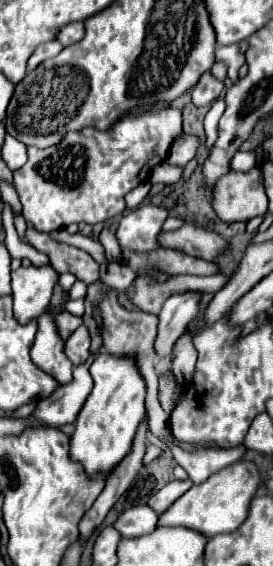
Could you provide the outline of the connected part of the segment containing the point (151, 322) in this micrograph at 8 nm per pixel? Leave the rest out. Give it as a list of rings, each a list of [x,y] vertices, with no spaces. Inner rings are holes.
[[[111,293],[107,297],[107,301],[101,301],[99,303],[99,309],[101,309],[101,317],[103,317],[103,351],[113,355],[113,357],[133,357],[137,359],[137,367],[139,367],[139,373],[143,375],[145,383],[147,383],[147,397],[145,397],[145,413],[147,413],[147,419],[149,419],[149,429],[153,431],[153,435],[157,435],[161,441],[169,443],[167,439],[171,439],[169,431],[167,431],[167,413],[163,413],[161,405],[159,405],[159,399],[157,399],[157,391],[159,391],[159,379],[157,379],[157,373],[155,373],[155,361],[157,361],[157,355],[153,351],[153,341],[155,341],[155,333],[157,333],[157,315],[147,315],[147,317],[141,317],[139,313],[131,313],[127,309],[123,309],[119,303],[117,303],[117,297],[115,293]]]

